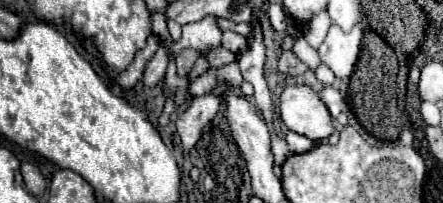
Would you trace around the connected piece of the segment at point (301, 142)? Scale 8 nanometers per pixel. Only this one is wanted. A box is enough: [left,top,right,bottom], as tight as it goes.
[284,131,314,153]

